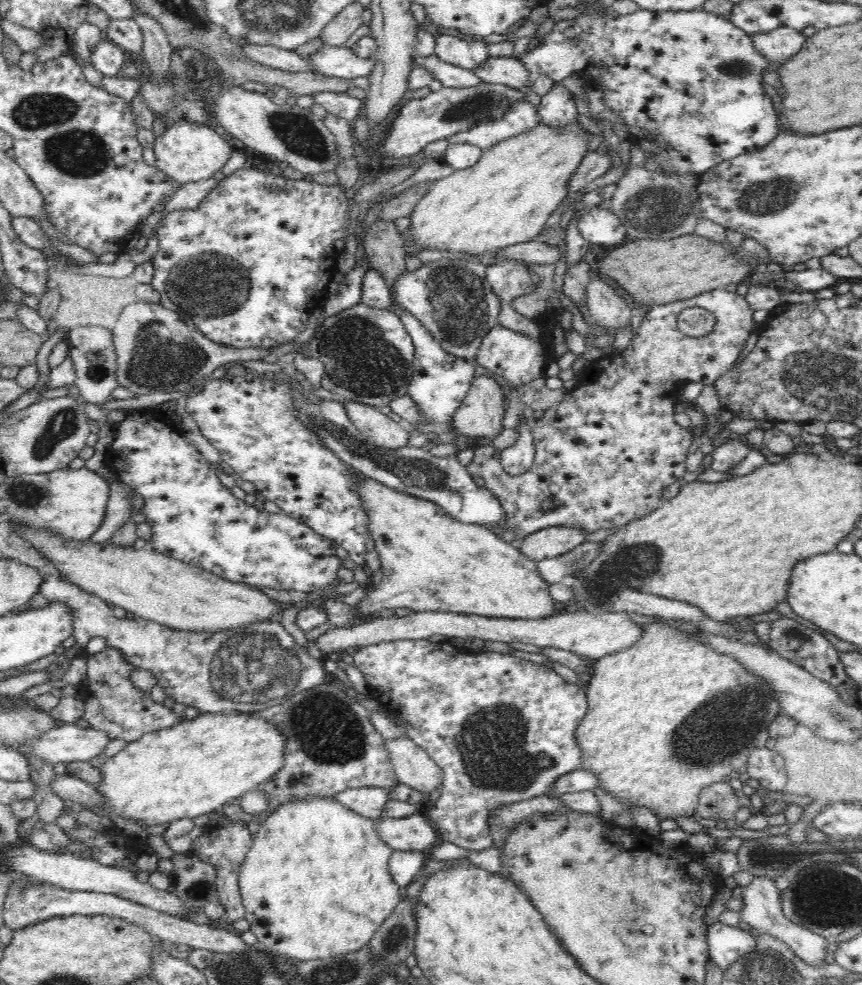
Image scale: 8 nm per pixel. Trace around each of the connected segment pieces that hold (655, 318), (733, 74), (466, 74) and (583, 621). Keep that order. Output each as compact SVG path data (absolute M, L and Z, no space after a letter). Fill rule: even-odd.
M725 289L650 306L631 344L611 357L604 356L588 362L576 376L577 385L532 424L535 458L529 472L519 476L504 473L500 449L494 446L475 448L467 470L484 479L484 487L500 499L506 510L506 526L488 530L510 544L514 539L551 526L582 527L588 534L599 528L610 530L623 527L654 512L662 504L662 489L681 480L687 472L686 456L694 434L691 429L685 429L674 421L674 406L679 401L681 387L687 381L715 384L717 378L730 372L736 360L742 356L750 334L754 332L754 322L754 310L745 296ZM694 307L714 314L717 322L713 335L690 338L679 332L679 315L686 308Z
M589 8L587 14L583 14L574 19L560 20L554 22L552 32L542 38L542 42L533 51L524 52L519 59L528 69L528 72L536 77L540 74L546 74L551 77L555 83L559 83L566 76L572 73L578 74L583 78L584 86L591 87L596 84L603 88L602 102L606 108L611 109L623 119L627 127L628 135L634 140L634 144L643 148L644 154L649 152L652 159L658 163L664 170L670 174L682 175L686 172L702 174L724 160L730 160L740 154L752 154L762 150L768 142L772 142L780 132L780 118L776 114L776 109L772 105L772 98L764 93L764 82L762 74L768 70L770 61L762 55L754 43L752 37L744 30L736 27L731 20L724 18L724 15L716 15L700 9L691 11L653 11L639 9L631 14L621 15L620 17L606 17L599 11Z
M436 53L432 56L424 57L417 54L414 56L415 66L422 66L432 71L434 79L438 79L444 87L464 88L481 83L473 70L442 62Z
M410 612L409 615L398 617L370 618L346 627L332 626L324 634L318 636L315 644L326 657L335 657L342 650L353 651L367 644L398 639L428 639L432 634L442 634L450 639L463 638L471 640L493 640L518 644L524 648L538 649L556 647L572 651L581 657L593 661L628 648L640 637L643 625L634 623L628 612L562 612L548 618L524 620L522 618L492 618L472 614L456 614L455 612Z

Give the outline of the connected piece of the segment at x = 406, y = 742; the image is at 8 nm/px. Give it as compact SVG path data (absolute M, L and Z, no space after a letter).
M408 736L385 740L399 784L419 790L426 796L432 790L442 789L442 769Z

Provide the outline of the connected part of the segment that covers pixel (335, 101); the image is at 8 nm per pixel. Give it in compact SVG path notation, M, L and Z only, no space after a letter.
M318 92L312 94L316 104L322 105L328 113L343 118L348 123L353 123L363 114L364 100L350 97L340 92Z

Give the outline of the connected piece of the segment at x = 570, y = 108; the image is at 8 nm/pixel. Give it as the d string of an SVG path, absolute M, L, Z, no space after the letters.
M562 84L554 86L541 98L537 108L539 119L550 127L565 127L576 121L576 103L570 90Z

